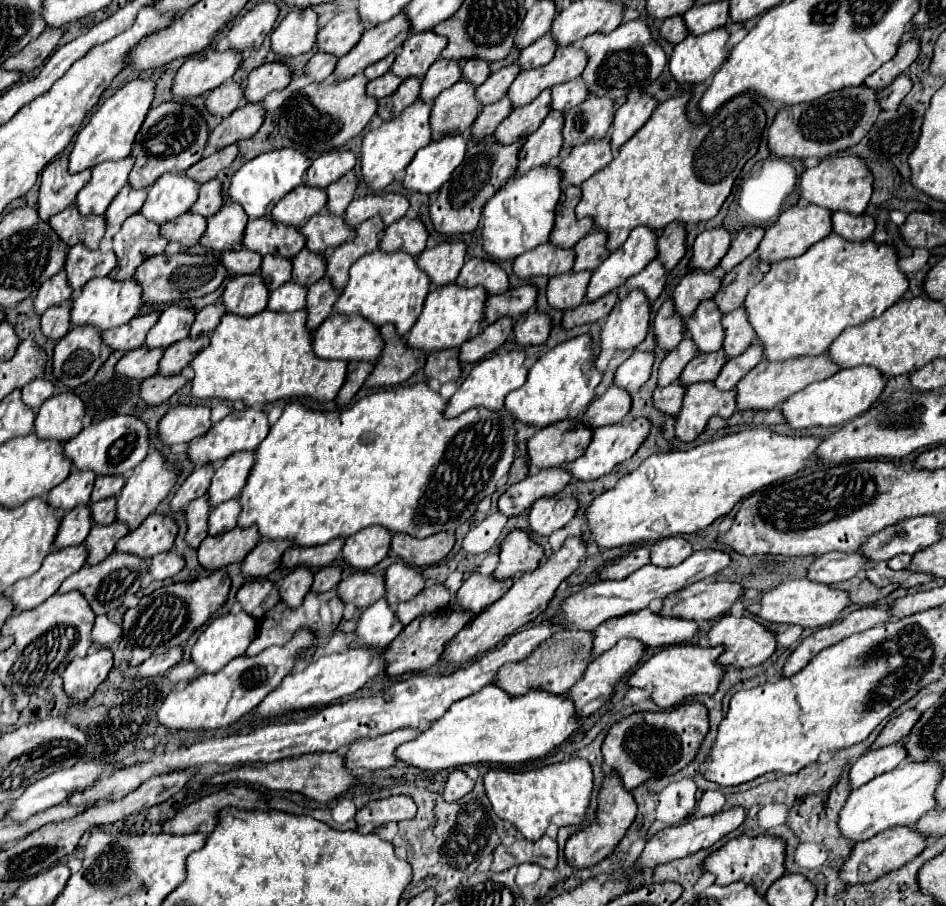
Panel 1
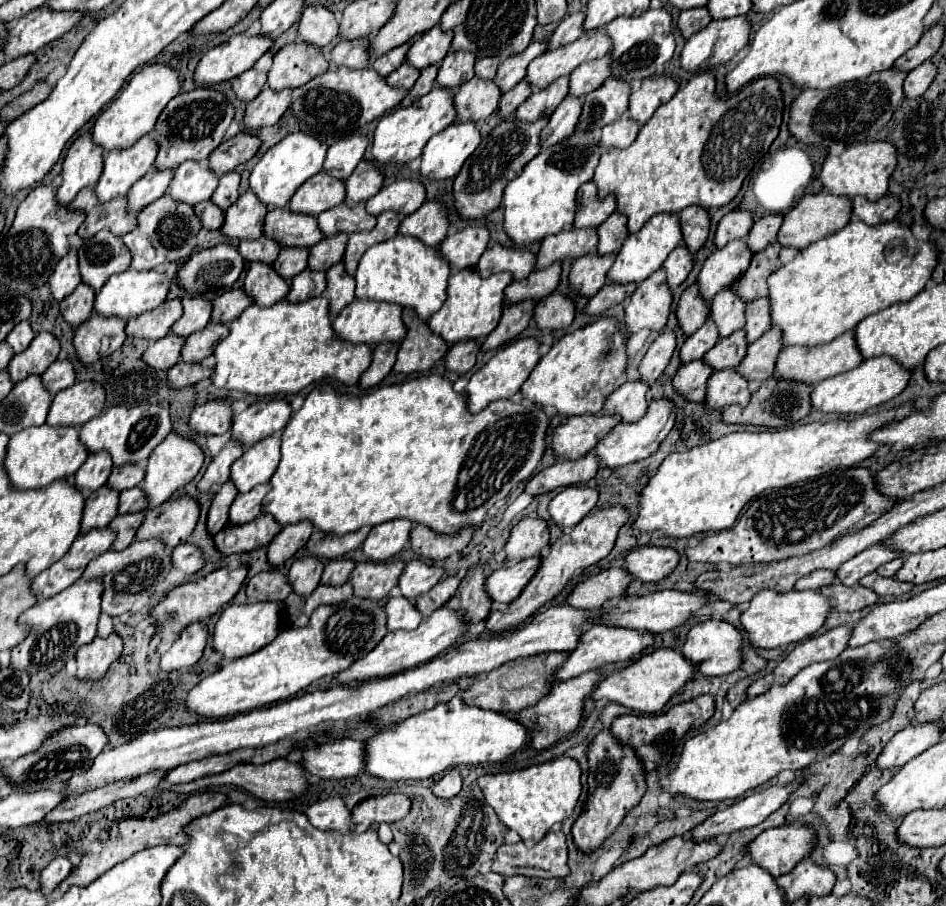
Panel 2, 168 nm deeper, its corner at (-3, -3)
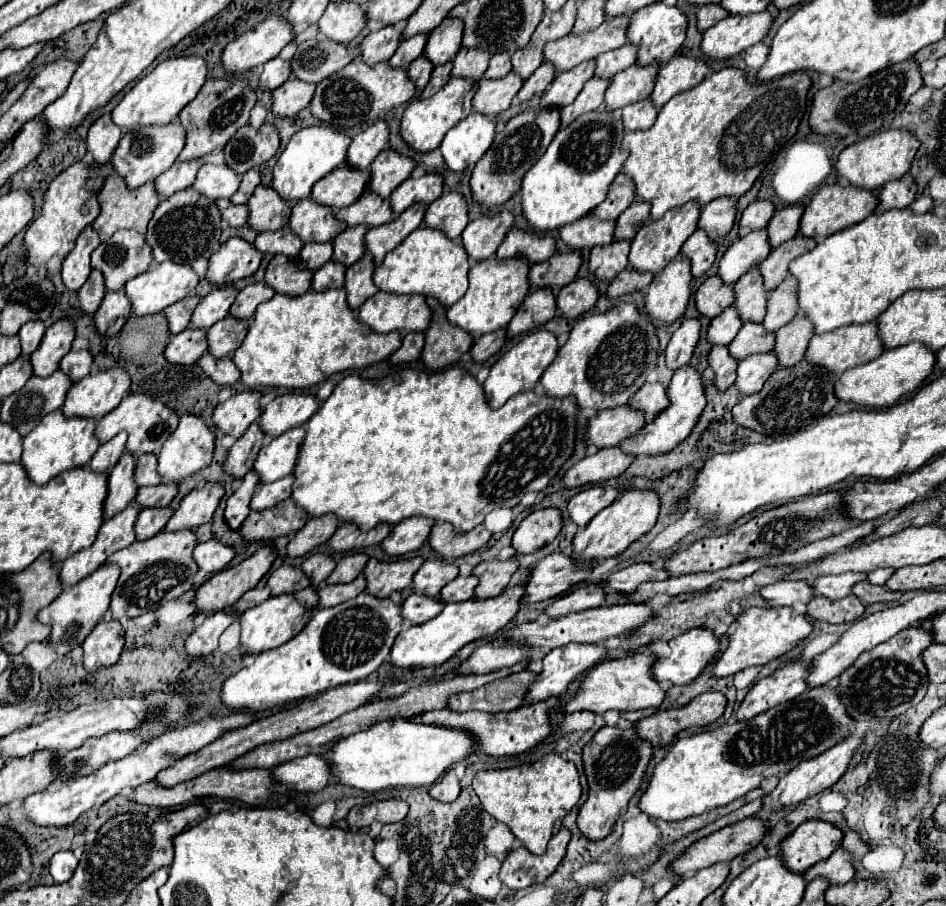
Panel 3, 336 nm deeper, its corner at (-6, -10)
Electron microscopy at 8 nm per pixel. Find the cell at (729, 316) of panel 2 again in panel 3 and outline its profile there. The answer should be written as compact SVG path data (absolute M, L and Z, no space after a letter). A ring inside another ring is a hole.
M754 266L750 272L746 272L736 284L736 300L734 306L740 312L740 318L744 318L744 322L752 320L752 322L762 322L762 318L766 316L766 288L764 288L764 278L758 270L758 266Z

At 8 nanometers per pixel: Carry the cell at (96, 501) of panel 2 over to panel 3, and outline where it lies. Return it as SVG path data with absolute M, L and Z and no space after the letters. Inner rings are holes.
M122 454L122 458L116 462L114 470L108 478L108 498L104 506L104 518L114 516L116 512L122 512L138 494L138 484L134 482L134 466L136 458L134 454Z

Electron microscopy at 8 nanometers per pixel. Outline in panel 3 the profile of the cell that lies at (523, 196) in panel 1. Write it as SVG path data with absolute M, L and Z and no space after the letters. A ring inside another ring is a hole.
M600 106L598 112L582 114L582 118L574 120L570 126L558 130L544 156L522 180L522 208L530 226L538 232L562 228L590 214L606 198L610 184L626 160L626 150L622 150L626 128L620 116L620 110L612 112Z

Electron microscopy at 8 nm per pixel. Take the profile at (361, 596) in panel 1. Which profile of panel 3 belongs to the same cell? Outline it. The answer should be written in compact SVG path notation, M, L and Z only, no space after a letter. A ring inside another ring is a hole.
M370 558L364 568L368 580L368 592L378 598L388 598L394 590L404 590L412 584L412 576L422 566L424 558L404 558L404 560L376 560Z

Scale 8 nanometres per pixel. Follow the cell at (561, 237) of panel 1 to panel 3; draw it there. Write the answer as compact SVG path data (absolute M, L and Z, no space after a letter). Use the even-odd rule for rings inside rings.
M620 172L614 184L610 186L606 200L594 208L594 216L602 220L614 220L634 202L634 198L634 182L630 182L630 178L626 178L626 174Z

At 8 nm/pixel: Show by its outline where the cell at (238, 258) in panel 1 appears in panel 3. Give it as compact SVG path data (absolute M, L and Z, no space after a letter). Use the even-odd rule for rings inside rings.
M288 226L274 232L260 232L254 246L264 254L286 254L288 258L298 258L304 242L292 234Z

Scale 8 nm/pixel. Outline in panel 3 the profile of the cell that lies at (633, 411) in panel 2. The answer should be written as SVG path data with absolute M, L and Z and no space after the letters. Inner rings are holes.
M656 382L656 384L644 384L642 390L636 392L632 402L628 404L630 408L644 410L648 418L654 418L668 406L668 396L666 396L666 386Z

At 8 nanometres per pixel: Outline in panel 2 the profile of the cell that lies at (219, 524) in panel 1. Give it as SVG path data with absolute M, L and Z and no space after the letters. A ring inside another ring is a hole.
M257 485L251 491L237 495L235 503L229 509L229 523L231 525L241 525L253 521L261 513L261 499L269 491L269 485Z

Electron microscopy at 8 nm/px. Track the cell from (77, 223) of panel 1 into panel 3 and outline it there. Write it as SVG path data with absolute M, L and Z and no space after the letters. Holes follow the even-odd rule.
M112 174L106 184L102 186L100 194L98 194L98 202L102 206L102 212L100 216L94 220L94 230L106 240L110 238L110 234L122 230L122 228L134 228L138 230L140 234L146 234L146 226L158 206L158 202L162 200L162 196L158 194L158 190L154 190L154 182L148 182L144 186L140 186L138 190L130 190L126 186L126 182L122 182L122 178L118 178L118 174Z

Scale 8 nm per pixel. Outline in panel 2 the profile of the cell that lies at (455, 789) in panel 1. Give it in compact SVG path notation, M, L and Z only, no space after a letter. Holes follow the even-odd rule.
M451 769L451 771L445 773L445 777L435 785L433 793L435 793L437 797L441 797L441 799L451 799L451 797L455 797L455 795L461 791L461 787L463 787L463 777L461 777L461 773L459 773L457 769Z

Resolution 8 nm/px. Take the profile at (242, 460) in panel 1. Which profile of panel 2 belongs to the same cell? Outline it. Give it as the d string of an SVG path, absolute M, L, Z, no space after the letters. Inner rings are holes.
M271 435L243 451L243 455L231 465L231 483L235 483L237 493L247 493L255 485L267 483L281 459L279 445L281 435Z

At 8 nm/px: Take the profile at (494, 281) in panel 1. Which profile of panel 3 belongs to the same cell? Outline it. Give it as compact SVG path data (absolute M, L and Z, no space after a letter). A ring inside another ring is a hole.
M512 228L506 234L504 242L500 244L496 258L502 260L502 258L520 256L520 258L526 258L530 264L536 264L536 262L548 260L554 252L556 252L556 242L552 236L532 234L522 228Z

